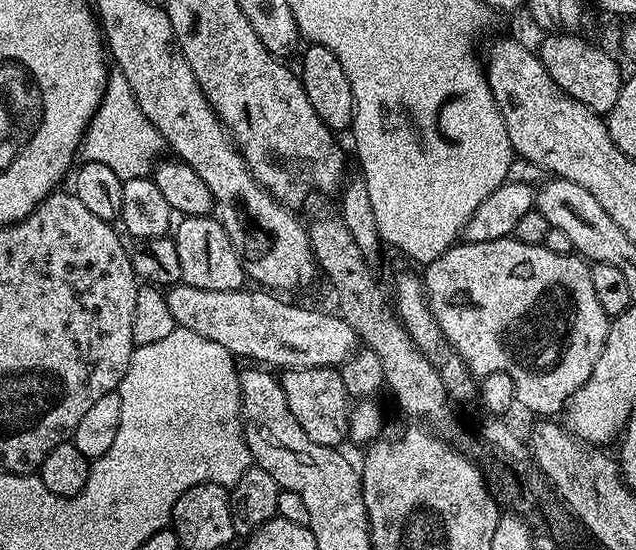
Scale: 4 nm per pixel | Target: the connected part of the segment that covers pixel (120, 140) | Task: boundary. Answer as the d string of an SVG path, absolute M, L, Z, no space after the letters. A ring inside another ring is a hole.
M110 72L101 106L97 108L97 114L91 119L85 133L85 140L81 142L80 156L85 161L104 163L111 167L111 171L115 171L115 175L119 175L121 181L126 182L150 176L162 156L161 149L165 148L165 141L159 131L153 126L151 119L143 115L131 91L131 83L127 83L122 73Z

